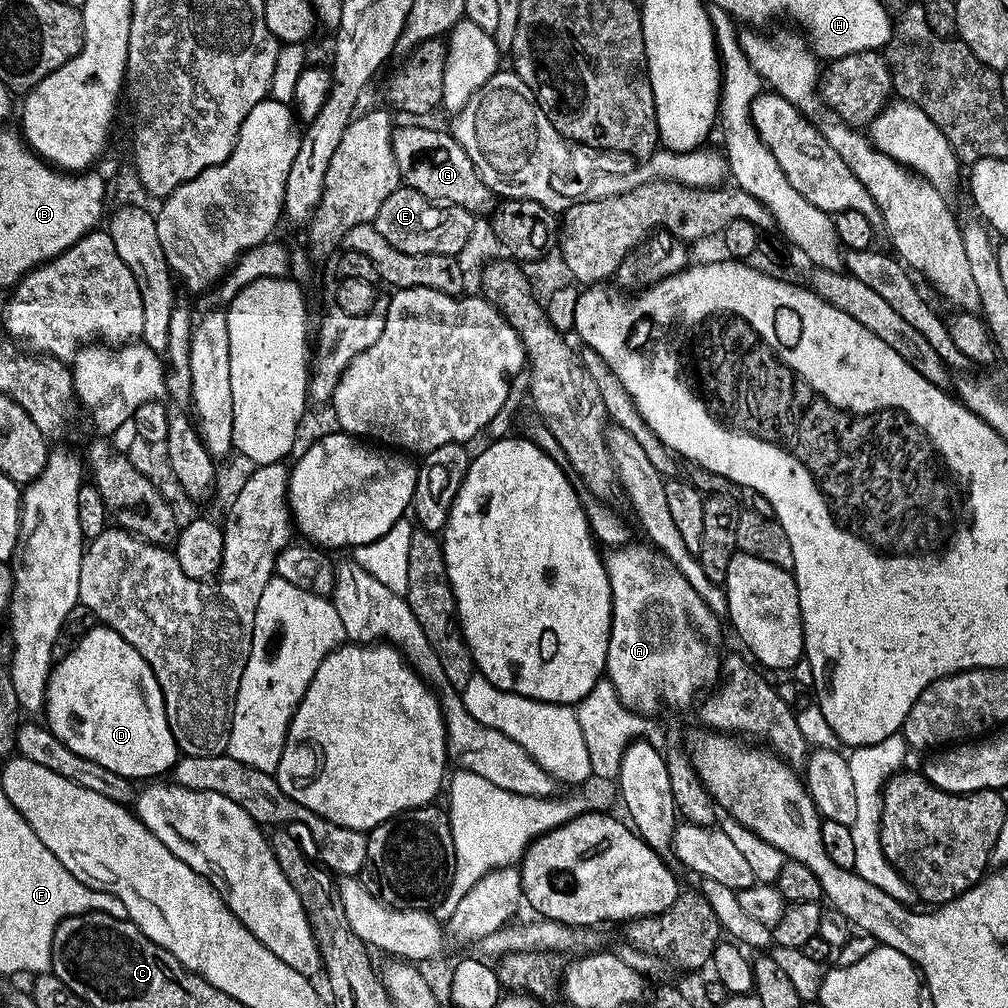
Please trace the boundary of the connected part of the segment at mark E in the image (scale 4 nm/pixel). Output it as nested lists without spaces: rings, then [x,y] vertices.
[[[401,186],[382,202],[382,210],[378,210],[374,226],[382,238],[394,250],[402,250],[402,254],[442,254],[459,257],[460,251],[468,244],[472,236],[472,227],[477,217],[462,207],[441,206],[428,200],[418,190]]]

